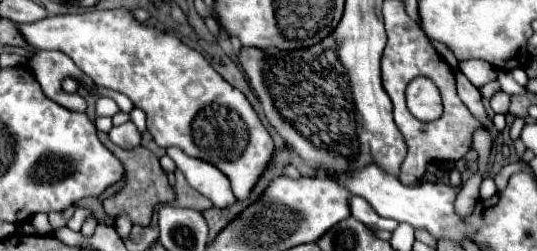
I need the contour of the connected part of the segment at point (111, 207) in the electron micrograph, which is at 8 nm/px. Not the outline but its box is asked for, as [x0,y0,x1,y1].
[98,132,176,228]

